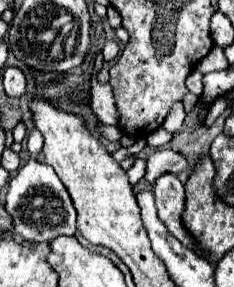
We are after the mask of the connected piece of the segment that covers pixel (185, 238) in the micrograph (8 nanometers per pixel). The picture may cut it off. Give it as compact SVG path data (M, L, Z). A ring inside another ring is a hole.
M164 173L158 177L154 185L154 197L156 197L156 207L158 207L158 217L166 225L166 229L188 249L192 249L196 255L202 257L202 253L196 249L196 241L192 235L186 231L182 223L182 211L184 211L184 185L180 179L172 173Z

